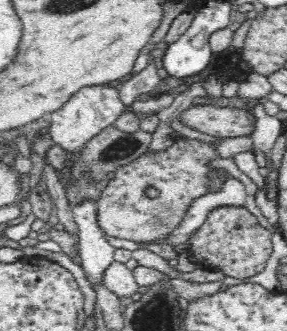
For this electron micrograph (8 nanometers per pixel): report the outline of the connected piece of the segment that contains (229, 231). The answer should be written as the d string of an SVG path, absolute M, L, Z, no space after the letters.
M244 205L215 207L207 214L205 221L190 236L188 250L192 260L201 268L219 268L225 275L243 279L253 277L265 269L271 253L271 235L257 222Z

